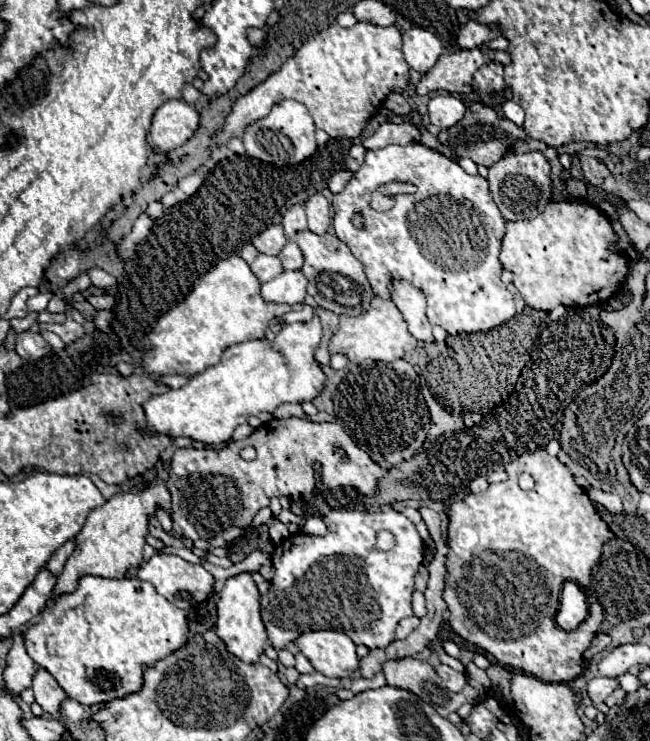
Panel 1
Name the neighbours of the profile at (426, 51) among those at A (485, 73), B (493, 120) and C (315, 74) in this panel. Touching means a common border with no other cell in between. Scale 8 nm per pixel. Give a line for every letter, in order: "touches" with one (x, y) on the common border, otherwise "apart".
A: apart
B: apart
C: touches (402, 51)

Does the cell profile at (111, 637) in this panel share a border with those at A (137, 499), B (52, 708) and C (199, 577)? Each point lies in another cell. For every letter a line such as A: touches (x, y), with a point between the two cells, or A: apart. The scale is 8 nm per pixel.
A: touches (91, 575)
B: touches (55, 679)
C: touches (162, 595)

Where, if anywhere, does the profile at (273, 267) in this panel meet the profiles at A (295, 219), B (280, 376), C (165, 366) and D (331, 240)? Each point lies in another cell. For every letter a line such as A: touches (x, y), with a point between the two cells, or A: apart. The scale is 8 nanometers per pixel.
A: apart
B: apart
C: touches (255, 274)
D: apart

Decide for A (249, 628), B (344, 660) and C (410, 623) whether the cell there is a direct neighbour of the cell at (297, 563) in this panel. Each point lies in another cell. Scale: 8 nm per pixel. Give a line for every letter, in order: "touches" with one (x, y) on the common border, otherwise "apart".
A: touches (263, 622)
B: touches (329, 629)
C: touches (399, 622)

